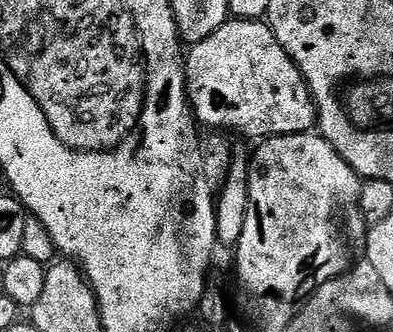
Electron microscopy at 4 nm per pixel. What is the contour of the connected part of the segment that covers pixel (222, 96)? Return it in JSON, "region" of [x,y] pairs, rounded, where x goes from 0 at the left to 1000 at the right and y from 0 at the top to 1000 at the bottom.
{"region":[[[593,54],[573,66],[527,120],[494,127],[478,142],[468,166],[471,181],[471,274],[481,292],[481,319],[491,328],[491,352],[501,358],[514,383],[527,383],[542,398],[585,398],[595,392],[603,404],[616,404],[623,416],[654,416],[672,422],[677,416],[707,416],[723,404],[781,404],[807,380],[807,319],[796,310],[796,283],[786,271],[786,256],[776,250],[776,232],[766,223],[766,208],[740,181],[735,160],[710,133],[710,120],[695,102],[692,84],[672,63],[646,60],[641,54]]]}

